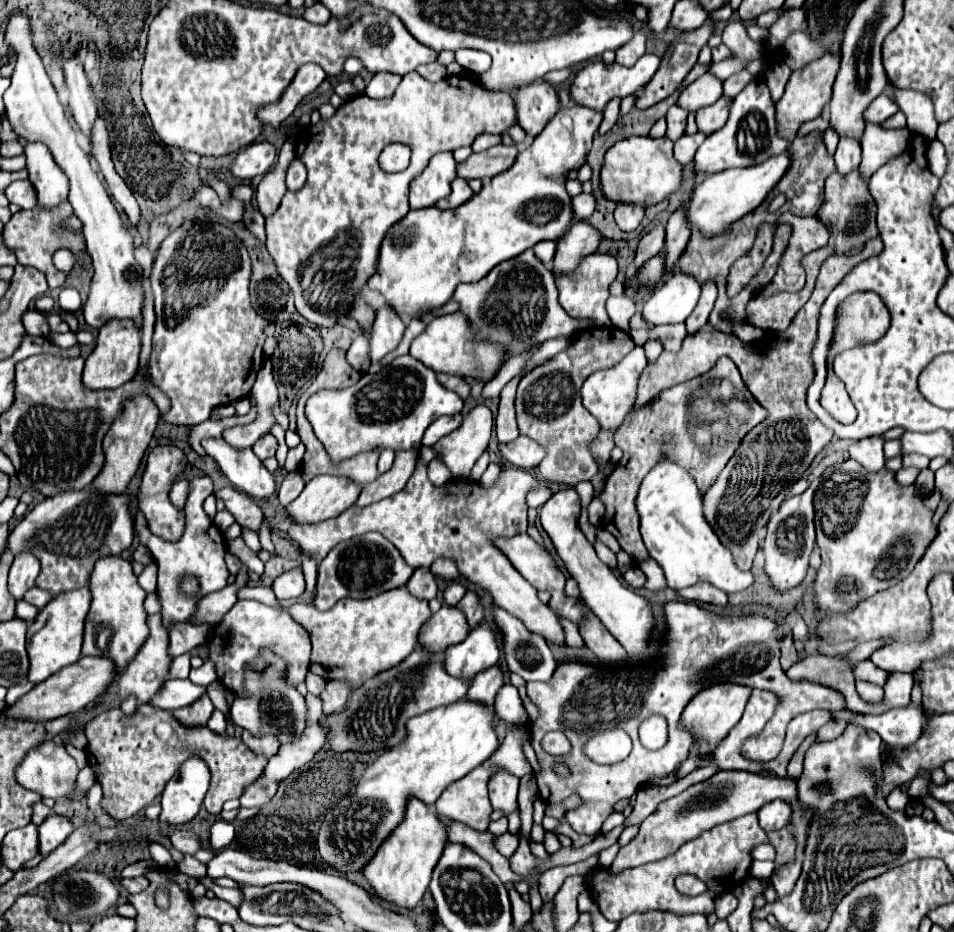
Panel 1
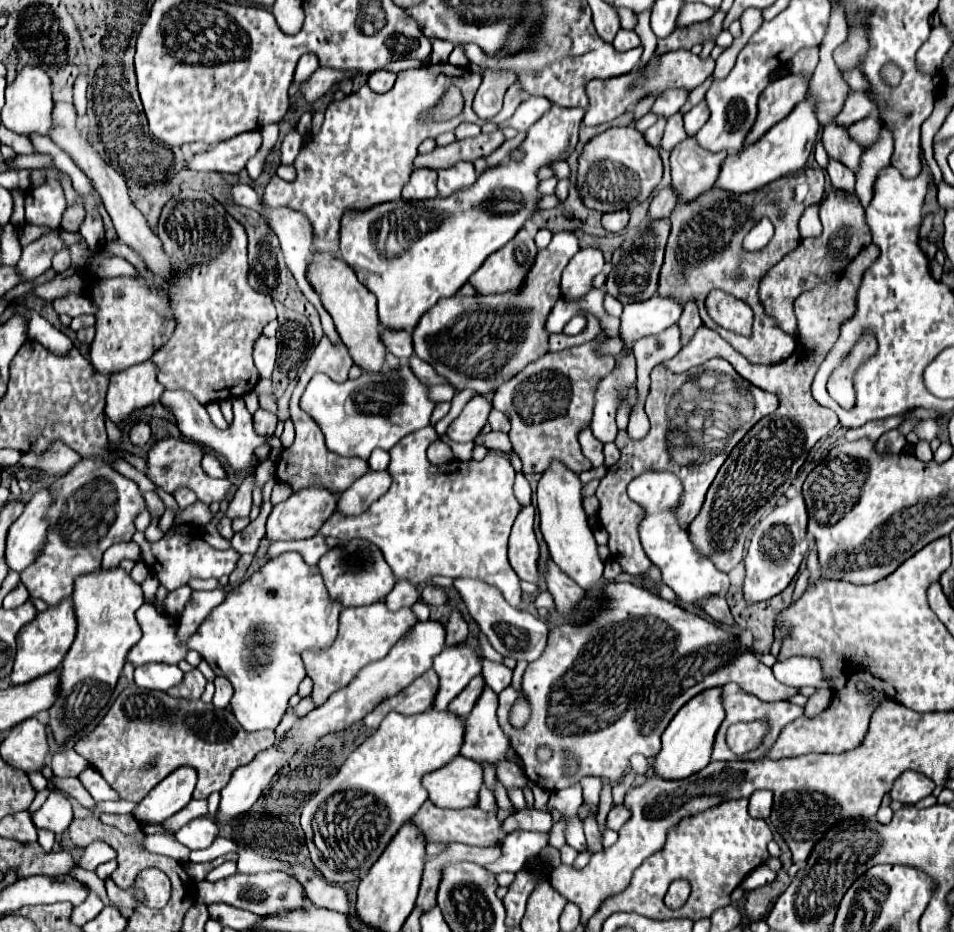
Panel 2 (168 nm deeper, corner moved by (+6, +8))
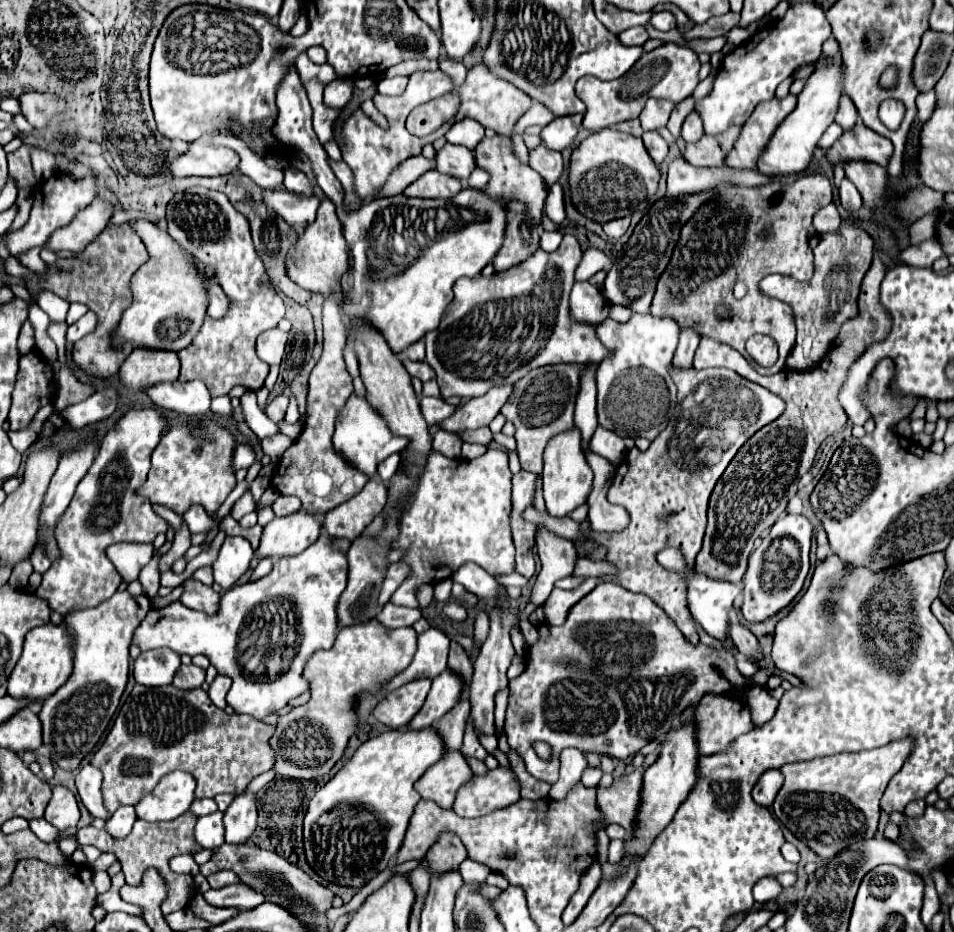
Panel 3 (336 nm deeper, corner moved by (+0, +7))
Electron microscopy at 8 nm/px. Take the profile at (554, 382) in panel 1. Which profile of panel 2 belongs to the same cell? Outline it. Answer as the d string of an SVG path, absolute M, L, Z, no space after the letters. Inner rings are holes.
M602 332L598 338L582 346L548 352L540 360L528 364L518 376L502 384L494 394L494 408L504 412L512 422L508 436L512 450L522 460L524 474L542 474L552 460L564 462L576 474L592 468L580 450L578 432L590 424L594 412L594 388L598 386L598 380L614 368L614 358L596 356L596 346L604 338L606 334Z

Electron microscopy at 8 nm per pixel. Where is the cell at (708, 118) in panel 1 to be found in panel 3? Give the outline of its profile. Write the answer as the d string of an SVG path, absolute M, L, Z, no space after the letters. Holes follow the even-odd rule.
M694 111L694 113L690 113L690 115L686 117L686 121L684 121L684 125L682 125L682 137L684 137L684 141L694 143L694 141L698 141L702 135L704 135L702 119L700 119L700 115Z

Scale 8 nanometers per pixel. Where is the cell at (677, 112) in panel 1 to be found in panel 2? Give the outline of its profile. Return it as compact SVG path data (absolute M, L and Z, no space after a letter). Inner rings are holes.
M658 118L658 122L644 132L644 140L646 140L650 146L658 148L658 146L660 146L660 140L662 140L664 126L666 126L666 120L664 120L664 118Z

